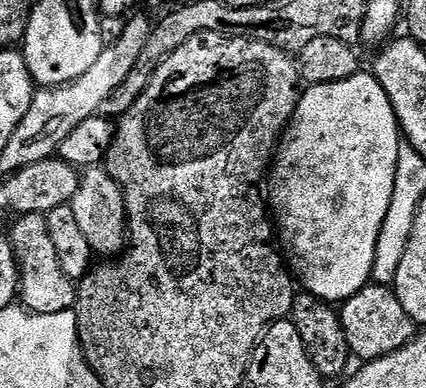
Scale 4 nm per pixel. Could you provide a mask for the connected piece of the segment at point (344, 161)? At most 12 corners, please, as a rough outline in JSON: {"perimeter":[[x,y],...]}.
{"perimeter":[[371,72],[301,92],[266,177],[293,278],[372,281],[402,132]]}

